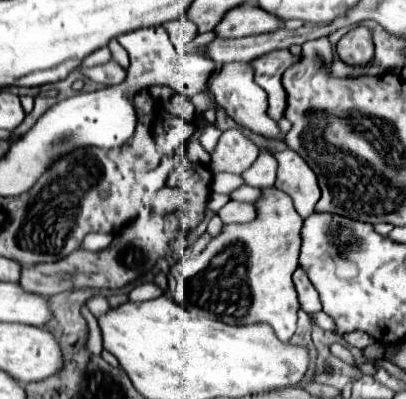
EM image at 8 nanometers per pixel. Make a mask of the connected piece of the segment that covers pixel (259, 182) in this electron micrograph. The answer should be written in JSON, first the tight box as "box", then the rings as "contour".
{"box":[243,151,277,187],"contour":[[[261,151],[251,169],[245,171],[243,181],[251,187],[273,187],[277,179],[277,161],[269,151]]]}

